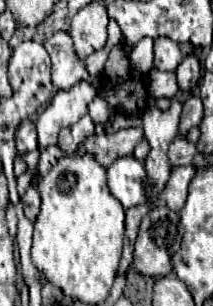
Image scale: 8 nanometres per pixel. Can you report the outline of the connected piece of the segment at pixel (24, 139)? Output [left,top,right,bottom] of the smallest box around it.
[16,120,38,154]

